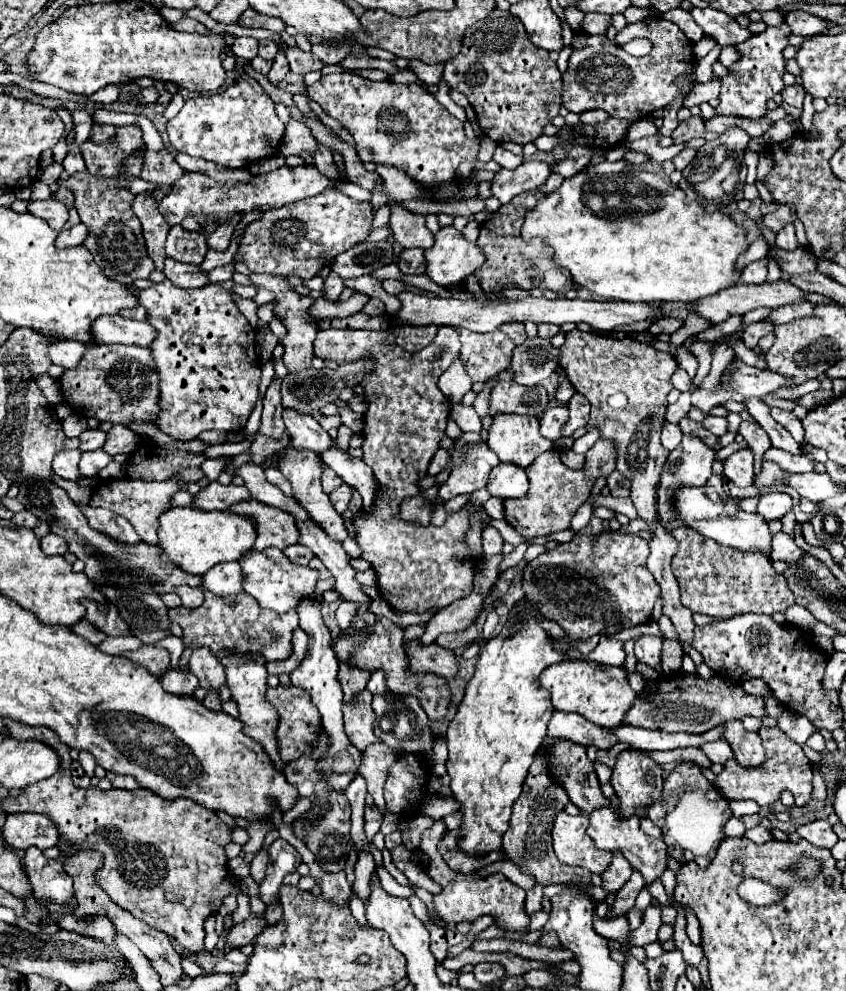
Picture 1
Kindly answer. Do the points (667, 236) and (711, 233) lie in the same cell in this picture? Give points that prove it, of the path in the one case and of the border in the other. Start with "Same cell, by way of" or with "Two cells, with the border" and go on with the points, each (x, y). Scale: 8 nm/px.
Same cell, by way of (689, 238)

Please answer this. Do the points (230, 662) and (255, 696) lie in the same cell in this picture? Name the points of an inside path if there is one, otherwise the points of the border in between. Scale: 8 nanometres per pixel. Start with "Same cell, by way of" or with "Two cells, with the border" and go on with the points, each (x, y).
Same cell, by way of (245, 688), (255, 694)

